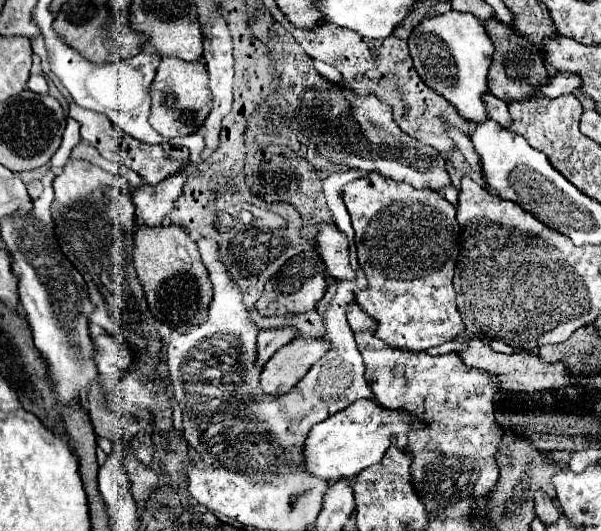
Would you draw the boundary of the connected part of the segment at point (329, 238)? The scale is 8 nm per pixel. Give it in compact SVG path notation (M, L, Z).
M317 222L315 244L319 256L323 258L327 272L337 280L353 280L355 272L349 266L349 246L347 236L335 228L331 222Z

